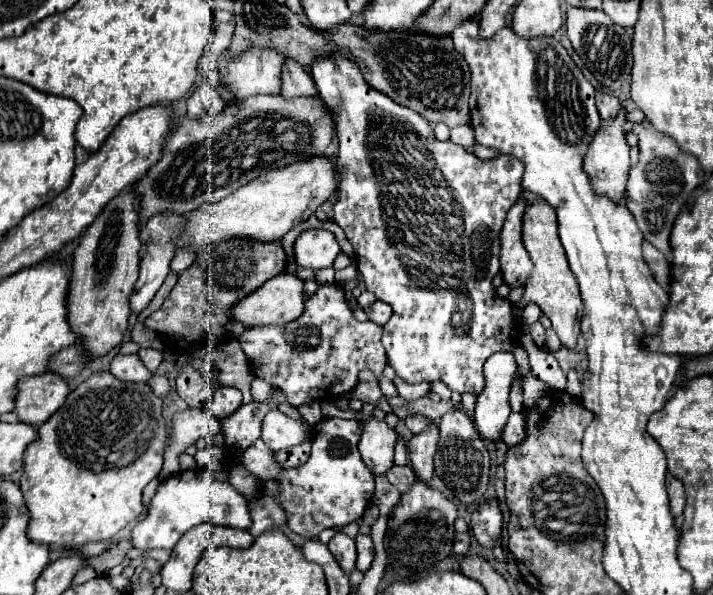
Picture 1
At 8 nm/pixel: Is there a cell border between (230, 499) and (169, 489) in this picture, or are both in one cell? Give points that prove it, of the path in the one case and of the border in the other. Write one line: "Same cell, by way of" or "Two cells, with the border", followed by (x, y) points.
Same cell, by way of (199, 490)

